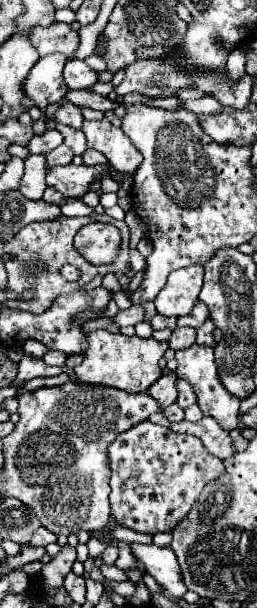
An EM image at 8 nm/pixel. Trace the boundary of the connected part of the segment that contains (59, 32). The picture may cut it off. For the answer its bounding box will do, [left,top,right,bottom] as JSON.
[32,23,79,59]

